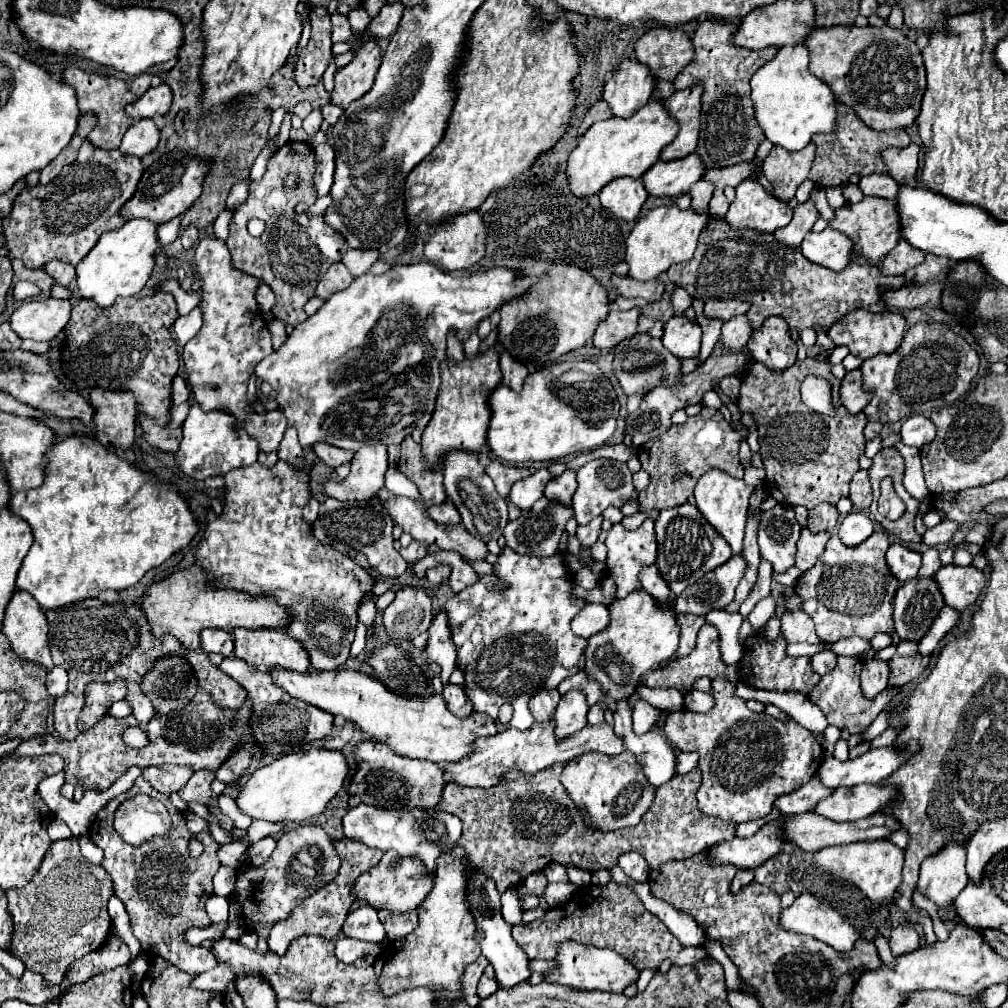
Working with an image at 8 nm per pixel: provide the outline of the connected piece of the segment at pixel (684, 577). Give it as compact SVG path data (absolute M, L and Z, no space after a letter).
M680 504L676 508L666 508L656 518L656 536L658 536L658 560L656 566L660 574L664 574L670 590L680 596L684 588L694 584L706 572L718 568L728 562L732 556L730 544L708 524L708 520L700 514L700 510L692 504Z

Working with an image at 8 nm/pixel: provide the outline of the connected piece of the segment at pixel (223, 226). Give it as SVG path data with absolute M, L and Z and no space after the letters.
M224 210L216 222L214 222L214 236L220 238L220 240L226 240L228 238L228 224L230 224L230 218L232 218L232 212L230 210Z

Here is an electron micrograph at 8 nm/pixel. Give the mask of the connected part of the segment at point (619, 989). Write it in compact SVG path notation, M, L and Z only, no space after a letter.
M560 944L560 956L556 958L560 964L558 970L544 974L546 982L558 982L558 984L570 984L572 988L580 990L604 990L604 992L614 992L622 994L628 984L638 982L640 970L624 960L624 956L618 956L612 950L600 950L584 944Z

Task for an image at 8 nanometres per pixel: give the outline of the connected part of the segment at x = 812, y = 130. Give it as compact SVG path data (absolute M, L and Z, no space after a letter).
M784 46L776 58L760 68L750 80L756 120L772 144L788 152L802 150L814 134L832 134L836 128L836 98L820 78L808 70L810 54L806 46Z

